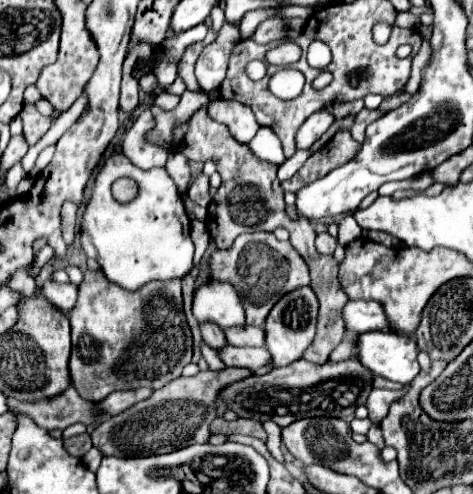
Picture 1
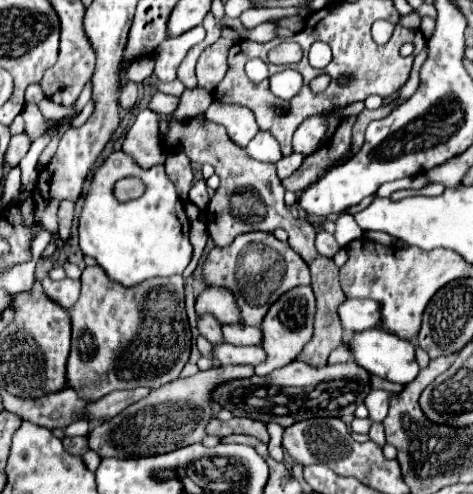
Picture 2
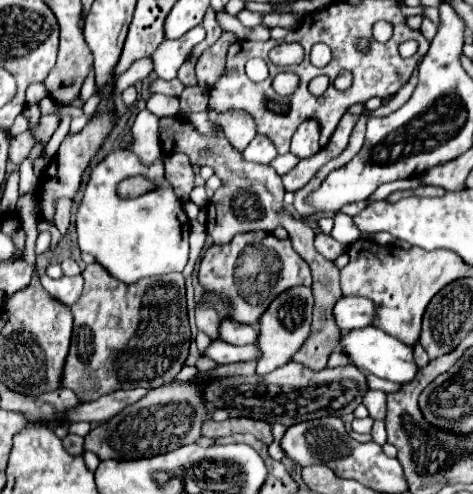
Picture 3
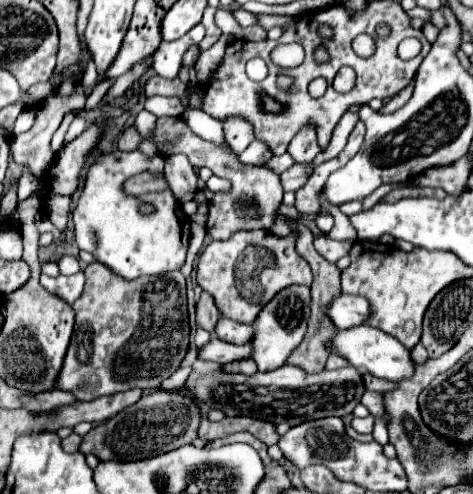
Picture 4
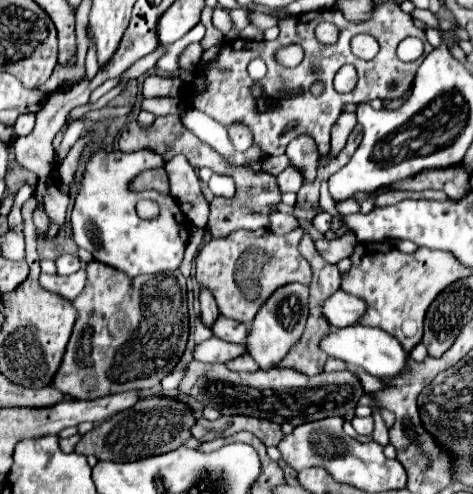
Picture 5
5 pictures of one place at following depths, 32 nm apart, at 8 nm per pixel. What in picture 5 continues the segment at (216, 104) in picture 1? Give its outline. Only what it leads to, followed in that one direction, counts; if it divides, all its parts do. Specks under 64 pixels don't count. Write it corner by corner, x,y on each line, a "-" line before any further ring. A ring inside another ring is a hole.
238,124
236,128
228,128
228,134
238,152
246,152
252,146
252,134
248,132
248,128
240,128

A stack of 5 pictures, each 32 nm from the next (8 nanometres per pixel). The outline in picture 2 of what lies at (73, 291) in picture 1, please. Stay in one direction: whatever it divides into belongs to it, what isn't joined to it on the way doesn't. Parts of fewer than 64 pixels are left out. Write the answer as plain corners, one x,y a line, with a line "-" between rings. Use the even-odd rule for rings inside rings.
44,278
42,286
46,290
46,294
56,300
56,304
60,304
62,308
72,308
74,302
80,296
80,280
72,280
72,278
64,278
64,280
52,280
52,278

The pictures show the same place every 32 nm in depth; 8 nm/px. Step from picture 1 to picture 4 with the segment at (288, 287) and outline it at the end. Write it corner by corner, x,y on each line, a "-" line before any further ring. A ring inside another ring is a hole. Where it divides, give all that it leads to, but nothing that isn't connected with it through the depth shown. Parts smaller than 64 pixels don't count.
240,230
228,240
212,240
198,256
196,280
206,292
214,296
216,306
224,318
252,324
260,308
264,308
264,304
268,304
276,292
292,284
312,284
310,266
296,252
296,236
298,232
276,236
268,230

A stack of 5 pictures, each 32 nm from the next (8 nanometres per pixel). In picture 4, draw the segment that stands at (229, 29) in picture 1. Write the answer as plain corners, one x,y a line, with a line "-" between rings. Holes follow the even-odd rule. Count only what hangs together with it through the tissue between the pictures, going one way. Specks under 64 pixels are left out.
220,36
220,40
212,46
212,48
208,48
208,50
204,50
202,54
200,54
200,58
198,58
198,62
196,62
196,74
198,74
198,80
208,80
208,76
212,76
212,72
218,68
218,64
220,64
220,56
224,56
224,48
228,46
228,42
232,40
234,36

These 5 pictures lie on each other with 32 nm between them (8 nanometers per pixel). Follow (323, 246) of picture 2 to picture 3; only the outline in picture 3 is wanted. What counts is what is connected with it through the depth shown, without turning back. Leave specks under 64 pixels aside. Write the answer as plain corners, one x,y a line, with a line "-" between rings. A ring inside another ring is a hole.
318,234
318,252
320,252
326,260
334,262
340,254
346,252
346,244
336,242
330,234

